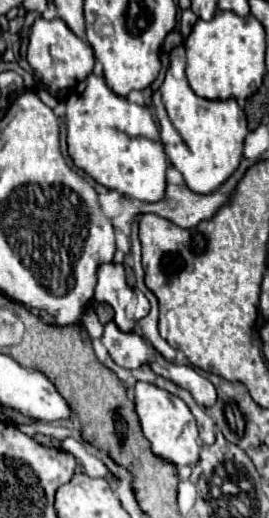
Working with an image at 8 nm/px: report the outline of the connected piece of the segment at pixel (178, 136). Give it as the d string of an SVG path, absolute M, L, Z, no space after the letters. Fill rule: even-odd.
M178 46L170 52L170 66L166 72L166 78L162 82L162 86L156 92L156 118L160 124L160 136L162 136L162 144L164 144L164 152L168 156L168 160L172 162L172 166L184 176L186 186L192 192L214 192L214 188L220 188L230 174L238 168L240 160L242 160L242 144L246 138L246 114L240 110L236 100L206 100L200 98L192 92L192 88L188 86L186 74L184 74L184 66L186 66L186 56L184 56L184 48Z

